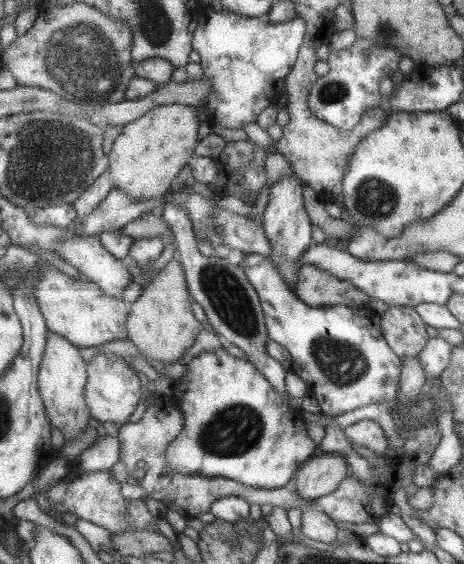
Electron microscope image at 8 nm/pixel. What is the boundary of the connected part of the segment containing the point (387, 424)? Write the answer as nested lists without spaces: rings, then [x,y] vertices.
[[[370,403],[369,405],[362,405],[361,407],[334,417],[337,427],[341,430],[362,419],[376,421],[381,426],[381,430],[386,436],[388,444],[392,446],[395,454],[402,449],[403,442],[395,428],[395,418],[391,413],[390,404]]]

